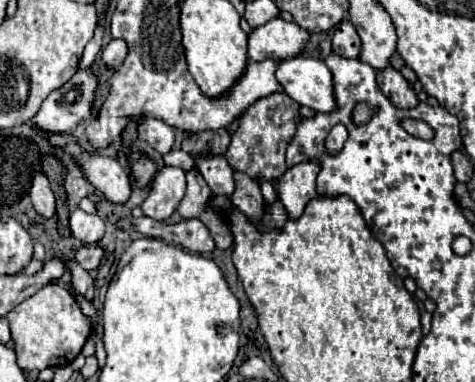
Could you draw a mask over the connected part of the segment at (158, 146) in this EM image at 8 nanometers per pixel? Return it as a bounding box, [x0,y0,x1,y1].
[138,118,174,154]

